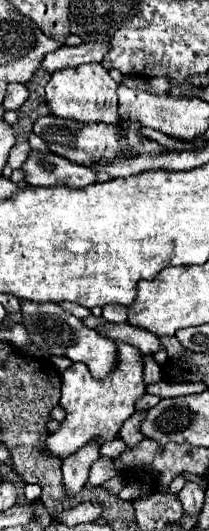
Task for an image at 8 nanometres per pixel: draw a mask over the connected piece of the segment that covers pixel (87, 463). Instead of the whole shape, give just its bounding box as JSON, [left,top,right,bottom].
[63,444,101,496]

